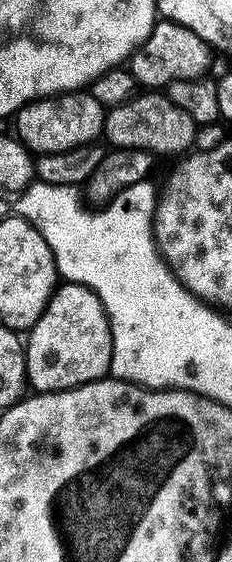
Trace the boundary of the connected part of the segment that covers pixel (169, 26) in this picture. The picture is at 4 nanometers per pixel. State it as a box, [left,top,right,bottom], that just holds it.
[129,20,213,91]

